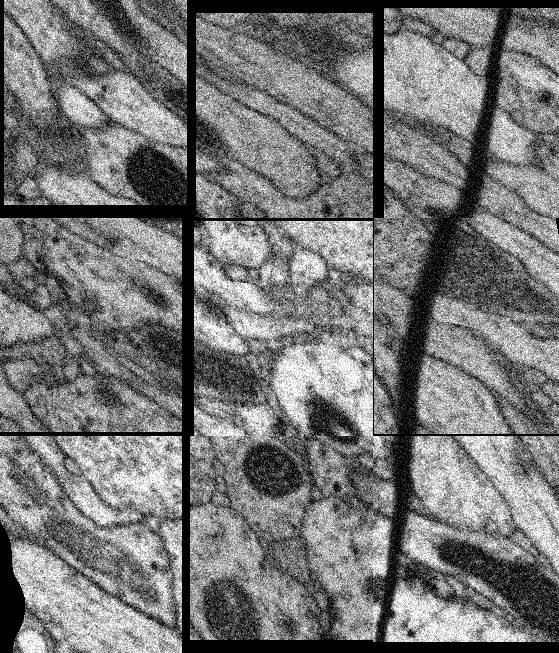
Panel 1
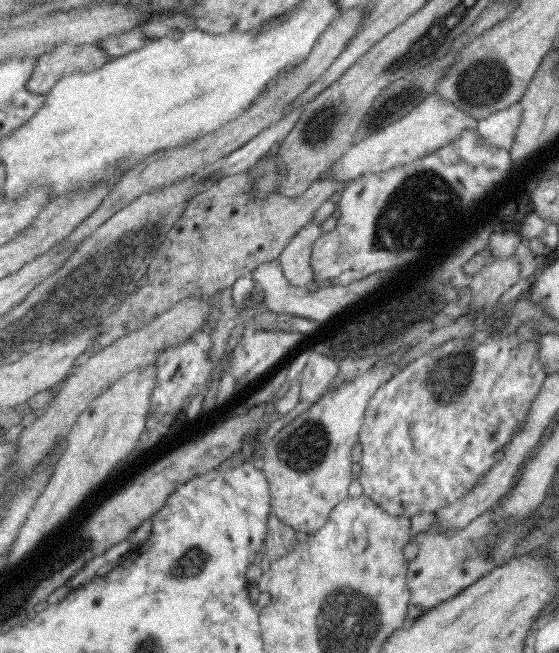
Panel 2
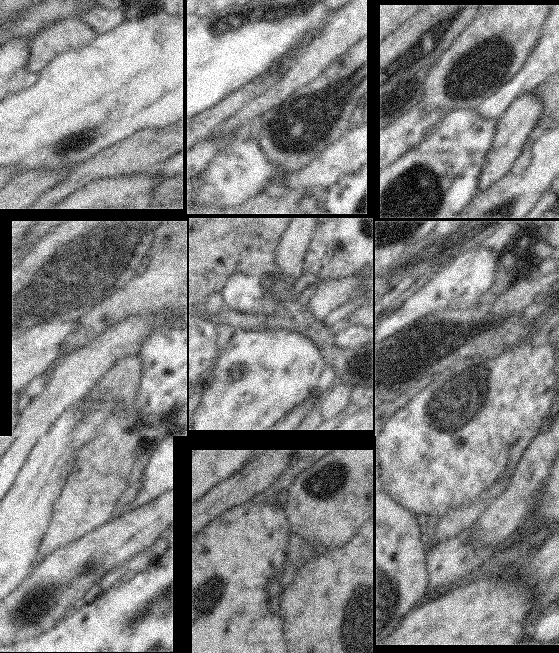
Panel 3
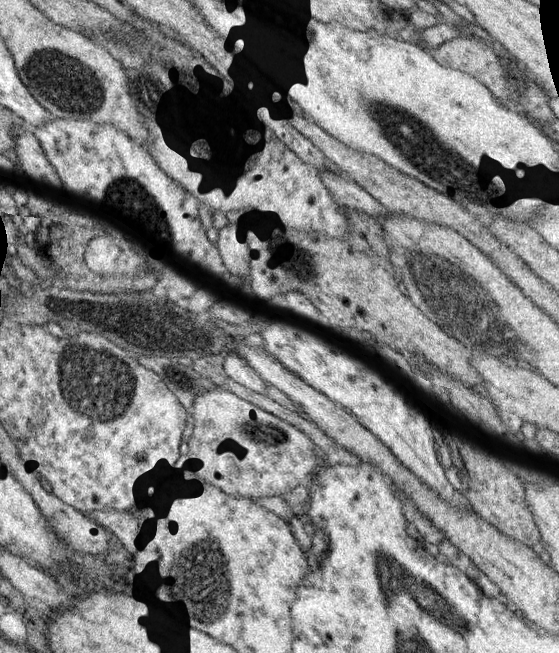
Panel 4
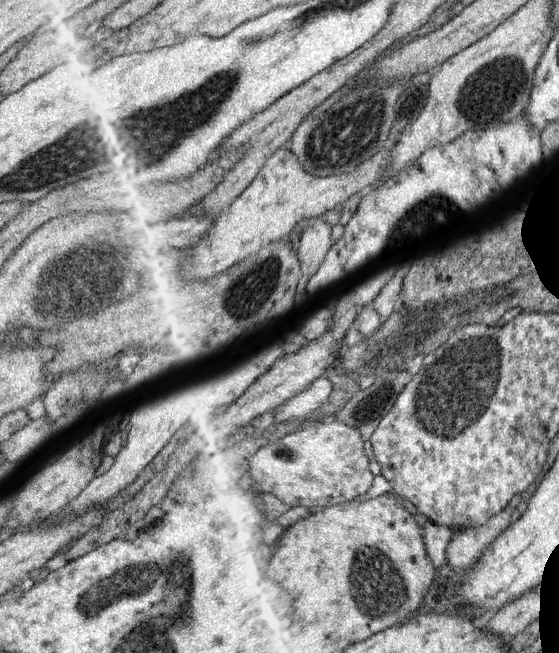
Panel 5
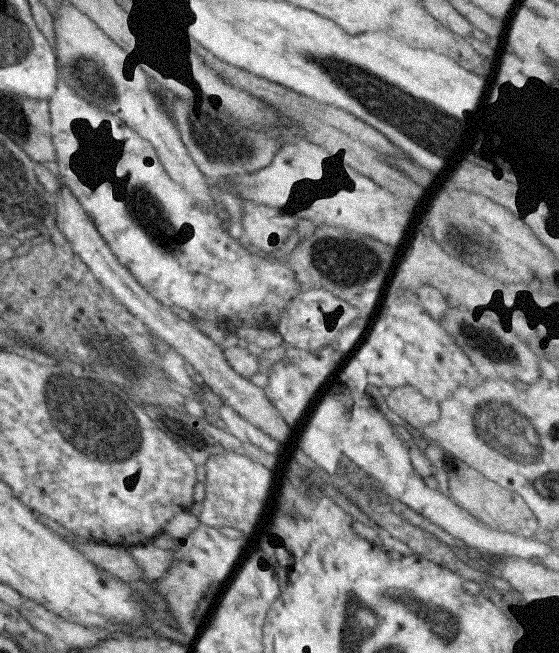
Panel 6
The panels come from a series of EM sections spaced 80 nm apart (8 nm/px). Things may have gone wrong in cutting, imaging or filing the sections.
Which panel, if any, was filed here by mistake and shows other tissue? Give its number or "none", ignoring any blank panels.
none

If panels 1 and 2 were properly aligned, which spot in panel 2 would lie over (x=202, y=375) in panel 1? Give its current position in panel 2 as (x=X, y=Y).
(x=373, y=327)

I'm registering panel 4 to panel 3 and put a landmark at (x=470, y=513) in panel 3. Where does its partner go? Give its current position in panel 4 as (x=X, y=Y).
(x=88, y=510)

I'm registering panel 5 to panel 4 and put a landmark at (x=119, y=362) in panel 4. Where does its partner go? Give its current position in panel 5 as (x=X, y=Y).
(x=436, y=371)

